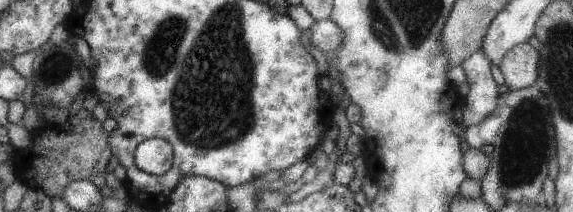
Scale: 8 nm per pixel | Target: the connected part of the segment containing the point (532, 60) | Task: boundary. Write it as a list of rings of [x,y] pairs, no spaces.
[[[521,43],[510,48],[499,69],[508,89],[519,90],[535,84],[538,77],[538,52],[530,44]]]

